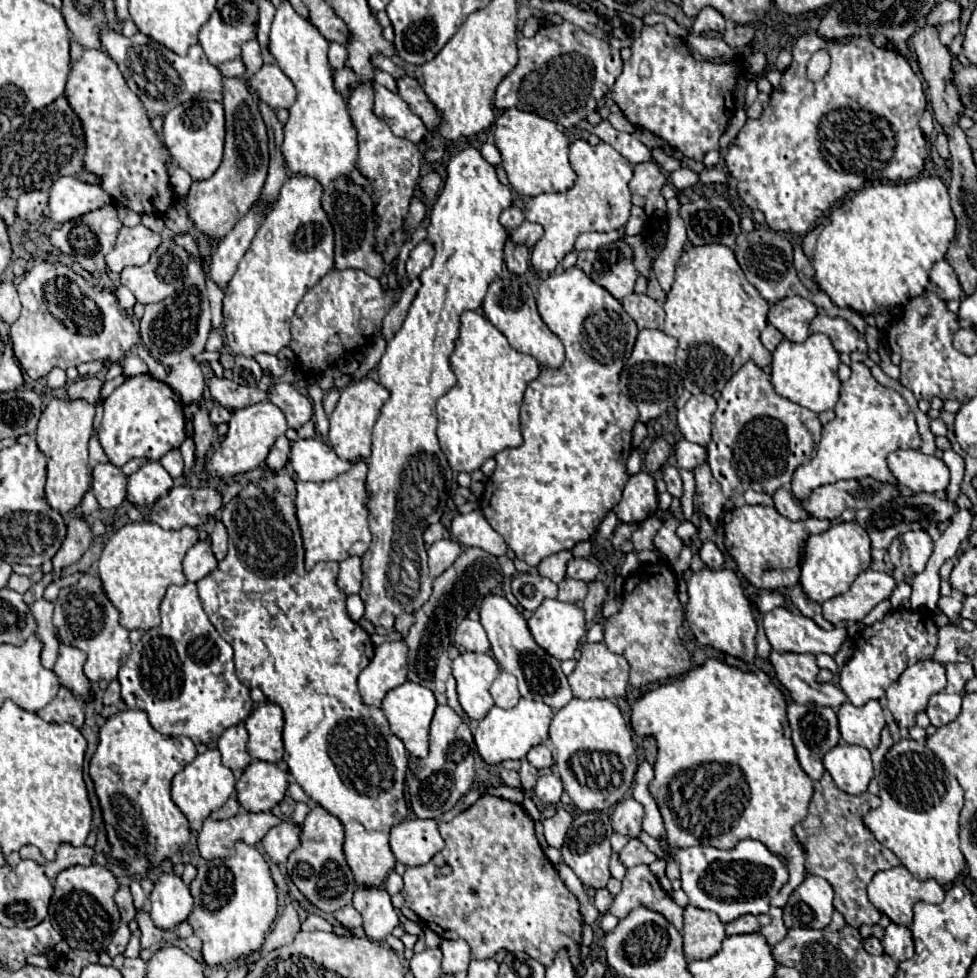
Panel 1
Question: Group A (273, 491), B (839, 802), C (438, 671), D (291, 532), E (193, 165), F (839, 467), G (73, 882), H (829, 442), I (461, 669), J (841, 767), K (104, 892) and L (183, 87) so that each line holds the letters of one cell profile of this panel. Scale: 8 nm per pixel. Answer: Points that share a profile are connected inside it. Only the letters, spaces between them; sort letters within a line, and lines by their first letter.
A D
B
C
E
F H
G K
I
J
L

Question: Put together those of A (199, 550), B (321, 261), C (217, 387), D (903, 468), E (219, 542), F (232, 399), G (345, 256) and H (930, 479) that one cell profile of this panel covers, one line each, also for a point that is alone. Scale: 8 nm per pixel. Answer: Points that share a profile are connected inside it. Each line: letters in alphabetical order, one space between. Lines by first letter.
A
B
C F
D H
E
G

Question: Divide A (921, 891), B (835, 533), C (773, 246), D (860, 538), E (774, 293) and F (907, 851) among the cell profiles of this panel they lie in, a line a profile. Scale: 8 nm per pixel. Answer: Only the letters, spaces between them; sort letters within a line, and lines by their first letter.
A
B D
C E
F

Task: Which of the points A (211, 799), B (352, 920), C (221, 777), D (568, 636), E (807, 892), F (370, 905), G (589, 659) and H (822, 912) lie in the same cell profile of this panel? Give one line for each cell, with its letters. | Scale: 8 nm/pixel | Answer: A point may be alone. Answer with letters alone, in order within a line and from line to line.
A C
B
D
E H
F
G

